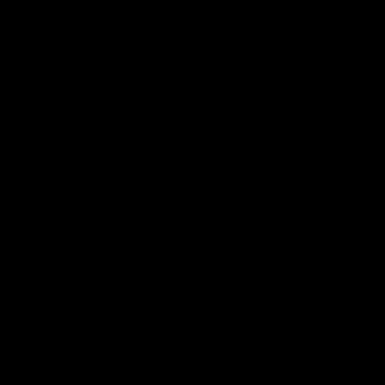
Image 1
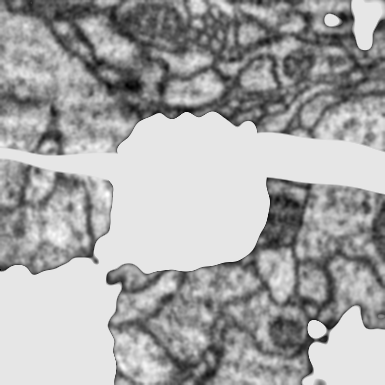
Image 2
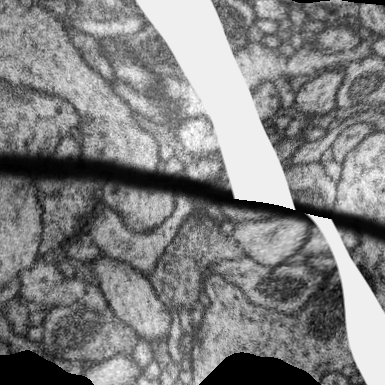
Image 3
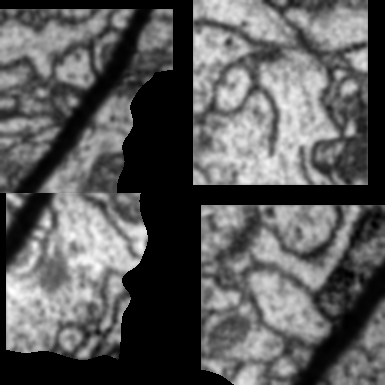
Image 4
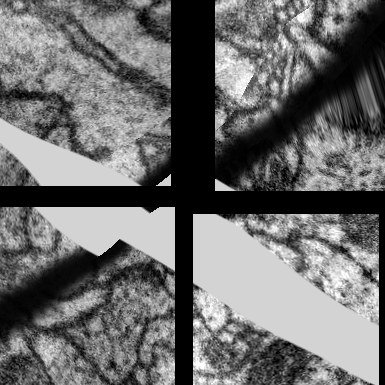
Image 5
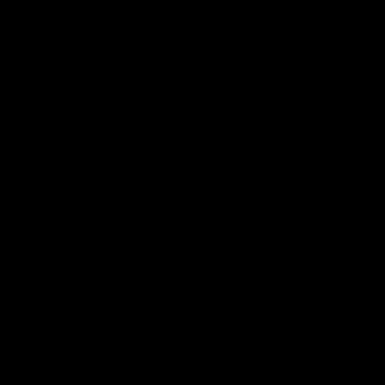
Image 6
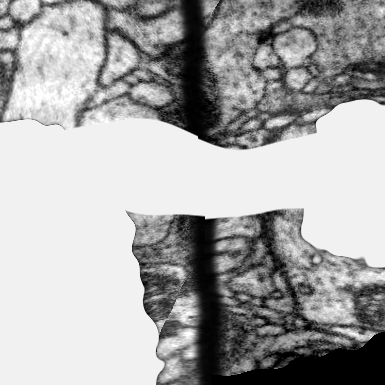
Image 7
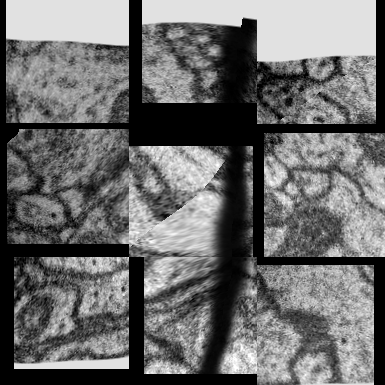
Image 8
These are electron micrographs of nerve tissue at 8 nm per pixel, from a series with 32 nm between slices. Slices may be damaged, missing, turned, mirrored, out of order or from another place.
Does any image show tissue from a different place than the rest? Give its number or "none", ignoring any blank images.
7

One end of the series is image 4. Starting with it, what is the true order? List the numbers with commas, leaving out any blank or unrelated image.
4, 3, 2, 5, 8

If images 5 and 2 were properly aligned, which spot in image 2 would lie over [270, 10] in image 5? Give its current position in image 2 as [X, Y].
[185, 17]

